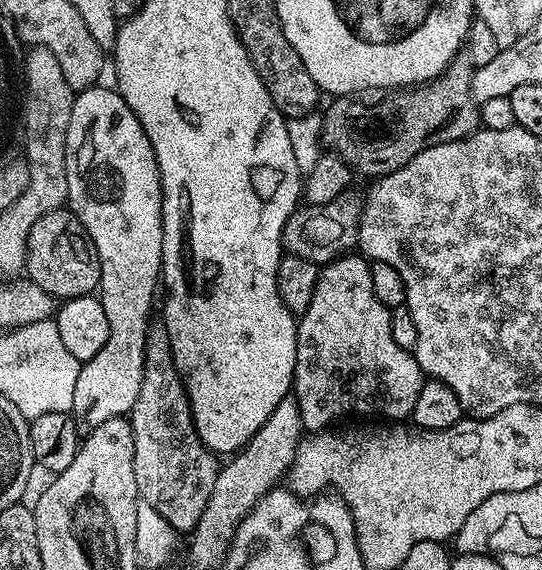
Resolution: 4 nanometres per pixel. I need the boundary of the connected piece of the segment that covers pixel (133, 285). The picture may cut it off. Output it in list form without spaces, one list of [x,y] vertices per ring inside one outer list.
[[[112,86],[88,87],[86,91],[78,91],[73,97],[73,108],[71,109],[71,125],[67,125],[67,200],[68,210],[72,211],[78,221],[83,225],[83,229],[89,235],[89,240],[93,242],[93,248],[97,251],[99,265],[101,266],[101,286],[99,288],[99,298],[103,305],[103,313],[107,313],[107,345],[91,357],[91,361],[82,363],[79,369],[79,377],[75,380],[75,401],[73,402],[72,416],[78,424],[92,429],[103,425],[103,421],[111,421],[111,417],[125,417],[130,414],[139,397],[139,385],[143,381],[145,372],[145,346],[149,336],[151,320],[149,314],[153,311],[153,298],[158,298],[159,284],[161,278],[161,258],[163,257],[163,225],[161,224],[161,174],[159,165],[155,161],[155,149],[151,149],[151,141],[147,141],[147,133],[143,133],[143,125],[135,117],[135,113],[123,101],[123,97]]]

